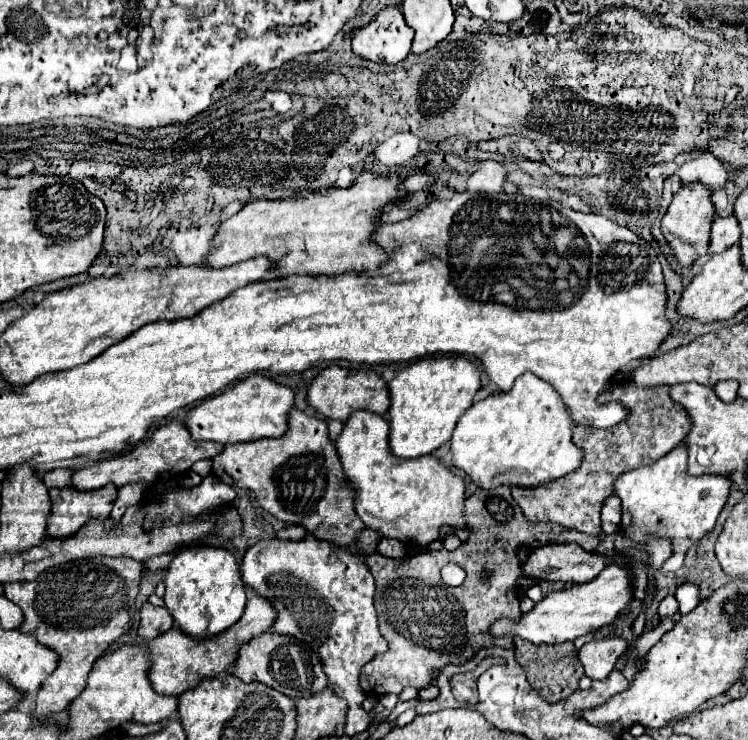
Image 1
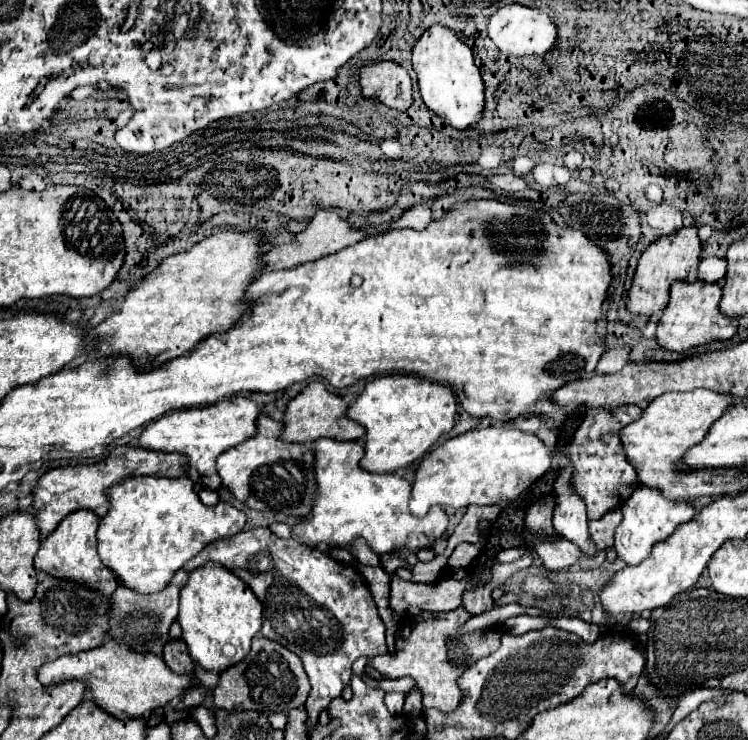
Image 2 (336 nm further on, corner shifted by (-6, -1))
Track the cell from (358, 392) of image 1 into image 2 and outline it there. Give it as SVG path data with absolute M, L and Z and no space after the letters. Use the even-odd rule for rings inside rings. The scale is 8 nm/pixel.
M310 381L288 405L284 411L284 429L282 429L282 441L286 443L310 443L320 437L330 437L336 441L360 441L364 437L364 431L358 427L358 423L350 421L346 417L348 403L342 401L342 397L328 393L326 387L320 381Z

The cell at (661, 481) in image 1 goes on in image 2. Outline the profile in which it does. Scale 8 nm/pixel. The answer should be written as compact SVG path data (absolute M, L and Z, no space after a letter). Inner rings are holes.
M638 487L636 493L630 495L628 501L622 505L622 513L624 513L624 519L616 529L614 549L618 557L626 561L626 565L638 565L650 555L652 547L658 541L664 541L666 537L670 537L678 524L690 521L696 511L686 501L664 499L658 489Z

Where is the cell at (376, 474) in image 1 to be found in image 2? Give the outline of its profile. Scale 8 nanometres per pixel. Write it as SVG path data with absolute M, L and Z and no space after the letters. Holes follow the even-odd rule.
M318 439L314 441L314 473L316 473L316 485L318 491L314 491L314 505L306 519L302 519L298 525L292 527L292 537L306 545L316 547L320 543L326 543L330 547L348 547L354 543L354 539L362 537L368 541L368 547L378 553L392 553L392 551L418 551L428 547L432 541L440 539L444 531L448 529L448 517L442 507L432 507L424 517L412 517L408 511L408 499L412 485L398 473L388 475L374 475L360 469L362 459L362 443L358 441L334 441L334 439Z

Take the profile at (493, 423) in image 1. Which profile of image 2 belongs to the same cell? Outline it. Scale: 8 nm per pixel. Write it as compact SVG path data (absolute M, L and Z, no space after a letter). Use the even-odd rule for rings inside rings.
M502 425L472 429L438 445L420 461L412 483L410 513L422 517L434 505L462 509L468 505L500 505L516 501L550 469L550 461L548 447L536 435L506 429Z

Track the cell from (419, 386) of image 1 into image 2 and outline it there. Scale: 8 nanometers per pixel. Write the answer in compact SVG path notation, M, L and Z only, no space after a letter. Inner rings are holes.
M388 373L368 381L346 417L366 429L360 467L370 473L394 473L424 457L424 453L454 427L456 397L448 385L418 375Z

